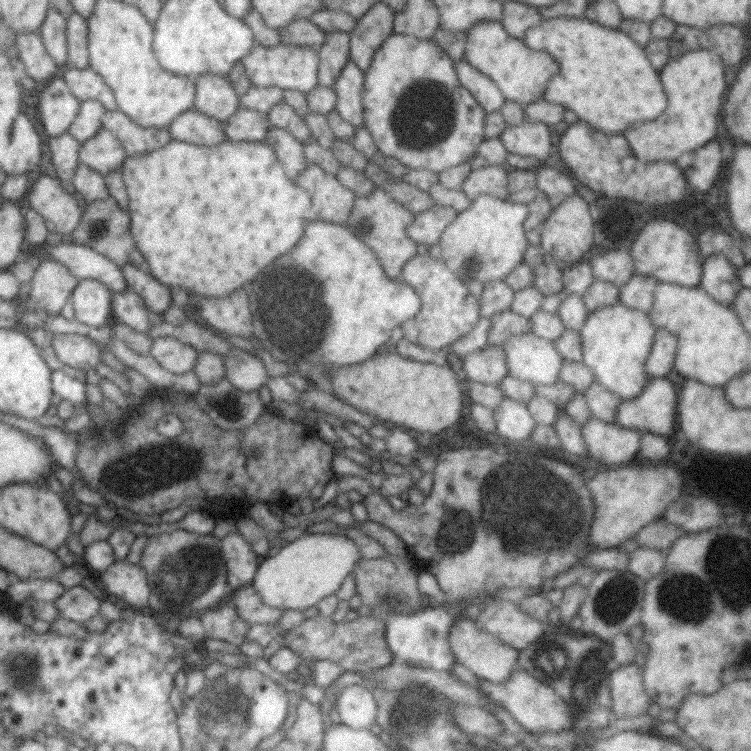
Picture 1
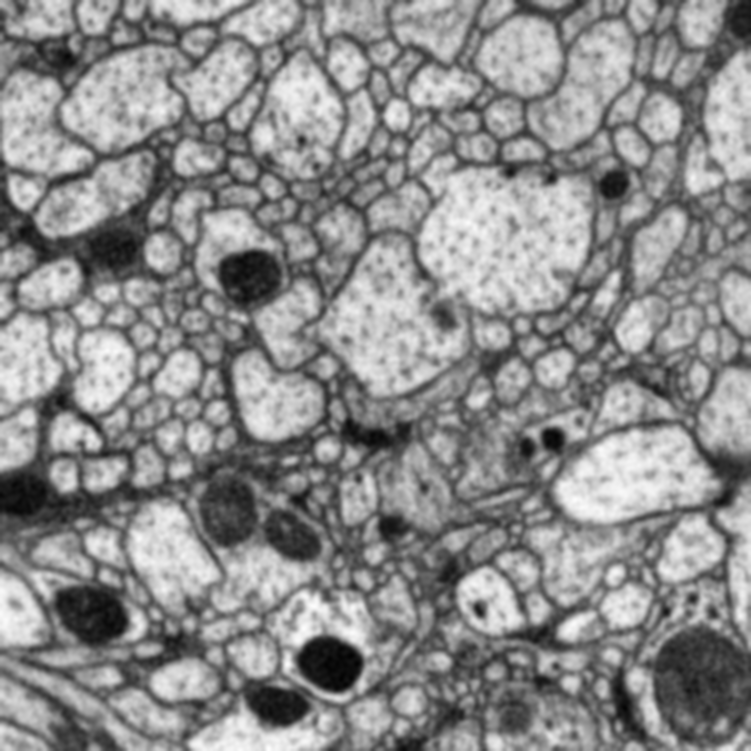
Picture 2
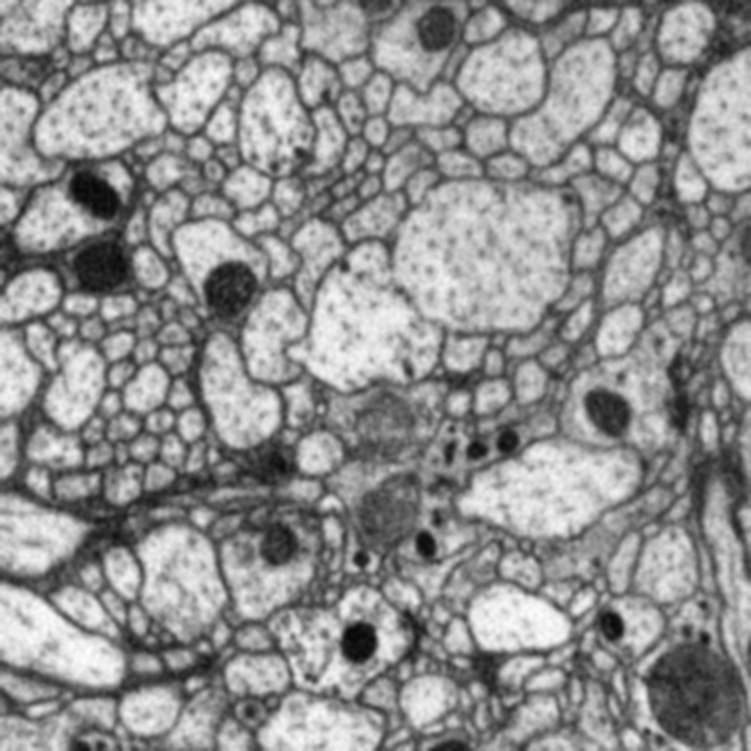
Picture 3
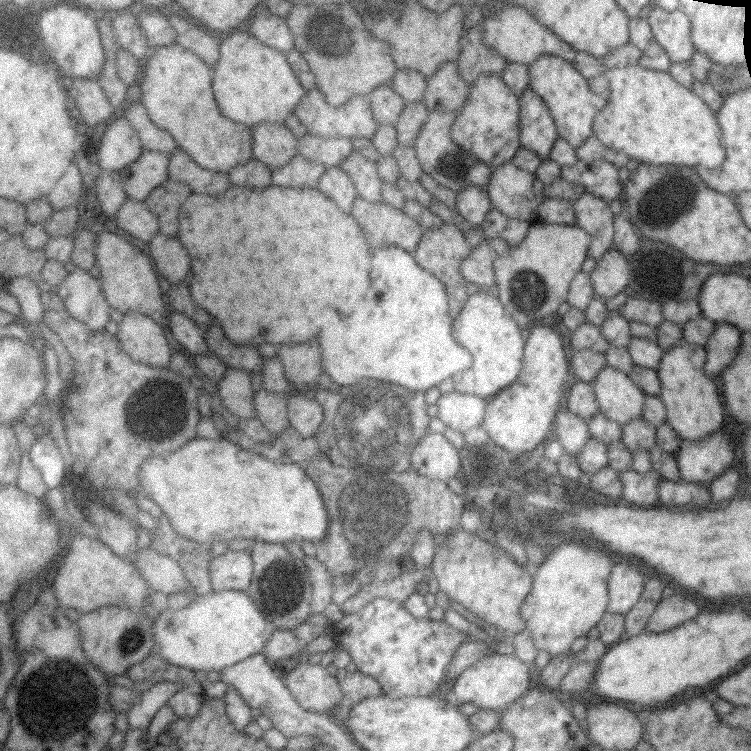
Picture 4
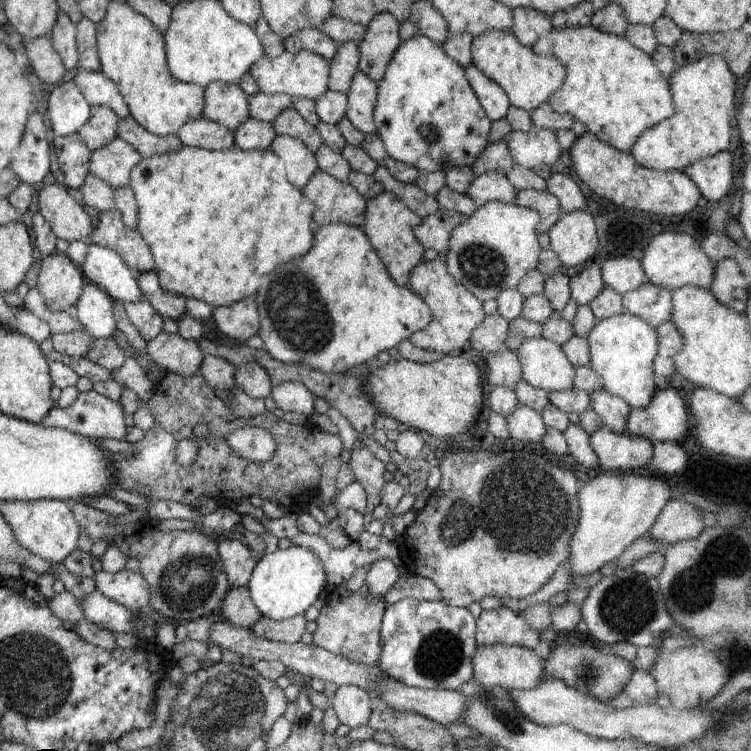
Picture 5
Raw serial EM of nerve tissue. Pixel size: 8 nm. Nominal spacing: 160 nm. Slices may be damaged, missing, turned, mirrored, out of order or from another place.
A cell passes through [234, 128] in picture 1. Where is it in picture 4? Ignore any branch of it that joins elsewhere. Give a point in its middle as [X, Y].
[302, 172]

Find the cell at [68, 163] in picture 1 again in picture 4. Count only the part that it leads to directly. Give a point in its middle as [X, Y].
[112, 196]

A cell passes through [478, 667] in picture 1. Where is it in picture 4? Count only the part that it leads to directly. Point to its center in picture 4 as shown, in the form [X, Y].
[615, 727]

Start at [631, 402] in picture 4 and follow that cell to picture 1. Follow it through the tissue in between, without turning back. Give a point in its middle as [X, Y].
[528, 357]

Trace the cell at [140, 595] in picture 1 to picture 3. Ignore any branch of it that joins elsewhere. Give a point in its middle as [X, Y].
[629, 624]

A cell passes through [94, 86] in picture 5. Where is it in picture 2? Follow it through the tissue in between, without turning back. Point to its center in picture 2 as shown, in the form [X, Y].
[623, 110]

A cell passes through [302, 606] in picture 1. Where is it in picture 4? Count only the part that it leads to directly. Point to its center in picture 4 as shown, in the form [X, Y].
[217, 631]

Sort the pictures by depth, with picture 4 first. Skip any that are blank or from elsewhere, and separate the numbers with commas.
4, 3, 2, 5, 1

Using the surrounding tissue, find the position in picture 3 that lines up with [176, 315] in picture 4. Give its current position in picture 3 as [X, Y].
[574, 315]

